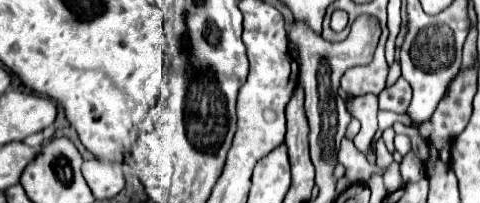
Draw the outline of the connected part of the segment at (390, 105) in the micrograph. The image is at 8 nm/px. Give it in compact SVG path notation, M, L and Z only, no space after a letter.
M399 78L391 88L385 88L379 94L379 108L387 108L389 112L405 114L411 102L411 86L403 78Z

